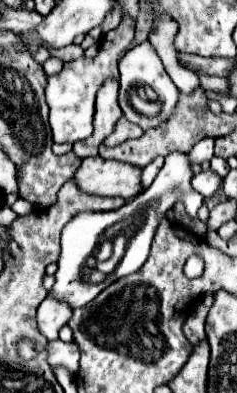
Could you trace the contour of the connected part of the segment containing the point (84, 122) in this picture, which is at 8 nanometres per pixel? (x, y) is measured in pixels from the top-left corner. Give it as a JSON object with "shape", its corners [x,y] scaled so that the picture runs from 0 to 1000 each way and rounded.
{"shape":[[[519,43],[502,69],[460,79],[426,99],[426,120],[401,150],[316,150],[274,160],[266,181],[241,191],[215,191],[198,201],[198,267],[215,277],[207,288],[207,313],[224,333],[224,359],[232,364],[325,364],[367,354],[392,338],[392,282],[401,282],[401,242],[426,211],[443,211],[451,196],[502,196],[494,181],[494,155],[511,140],[553,120],[570,84],[570,53],[553,43]]]}

